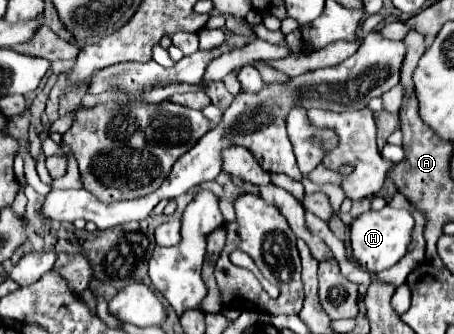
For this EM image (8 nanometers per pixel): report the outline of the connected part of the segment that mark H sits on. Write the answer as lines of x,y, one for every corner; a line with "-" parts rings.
384,206
382,210
368,210
360,214
352,224
350,224
350,248
354,262
368,270
370,274
378,274
390,266
394,266
408,248
410,242
410,230
414,226
414,218
408,210
396,210
392,206

